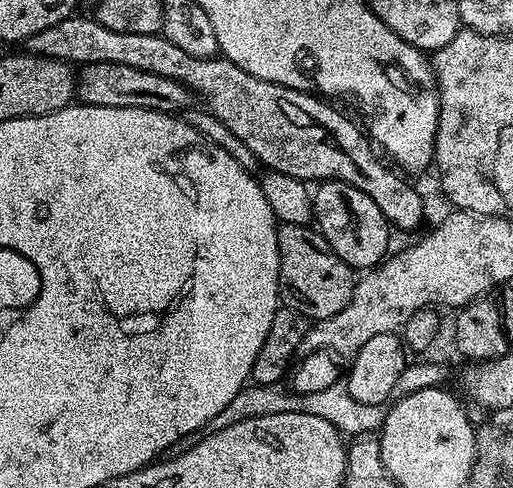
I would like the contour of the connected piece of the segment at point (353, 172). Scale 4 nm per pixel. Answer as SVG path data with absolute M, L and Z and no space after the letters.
M92 16L58 20L58 24L42 28L42 32L34 32L34 36L27 40L26 50L69 64L117 62L181 82L195 97L197 94L204 101L201 103L206 109L222 120L222 124L226 124L246 148L250 148L261 167L294 176L305 184L317 180L350 184L358 188L358 192L366 192L366 196L382 208L382 216L395 229L397 226L400 230L416 230L424 218L424 198L408 183L411 181L387 161L376 159L377 151L359 125L356 127L342 111L335 110L331 101L307 90L258 80L258 76L250 76L250 72L238 68L238 64L223 56L189 56L182 52L182 48L170 44L163 33L138 36L138 32L110 32L110 28Z

